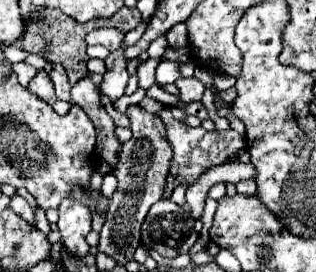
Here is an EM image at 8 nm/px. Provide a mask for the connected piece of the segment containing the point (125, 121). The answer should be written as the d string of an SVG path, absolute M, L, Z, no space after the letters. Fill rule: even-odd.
M101 95L101 103L105 105L107 113L109 113L111 119L115 121L115 125L119 125L119 127L129 127L129 117L123 115L123 113L119 113L119 111L113 107L113 103L109 101L109 97L103 97L103 95Z

